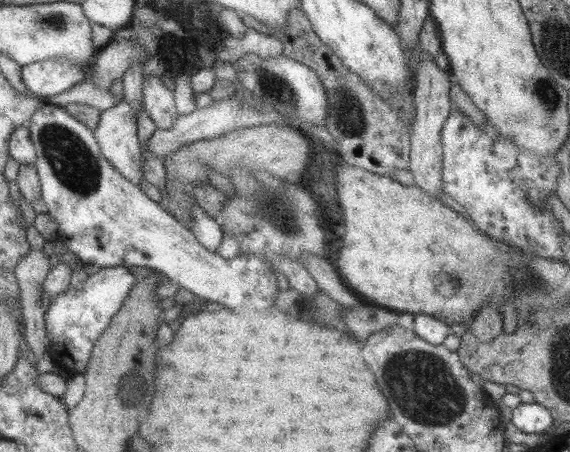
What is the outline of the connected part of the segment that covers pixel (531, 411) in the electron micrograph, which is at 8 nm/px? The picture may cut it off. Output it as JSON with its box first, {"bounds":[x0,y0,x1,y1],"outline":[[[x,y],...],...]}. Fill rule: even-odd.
{"bounds":[511,403,554,433],"outline":[[[522,403],[511,409],[512,425],[524,433],[544,433],[554,422],[548,409],[538,403]]]}

